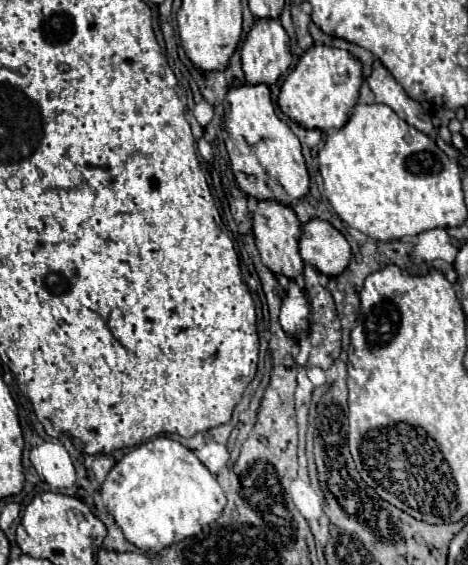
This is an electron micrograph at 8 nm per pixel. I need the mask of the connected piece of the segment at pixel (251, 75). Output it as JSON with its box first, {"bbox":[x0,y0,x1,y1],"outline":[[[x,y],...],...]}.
{"bbox":[241,21,291,85],"outline":[[[255,21],[241,51],[247,83],[275,85],[291,67],[291,45],[279,21]]]}

